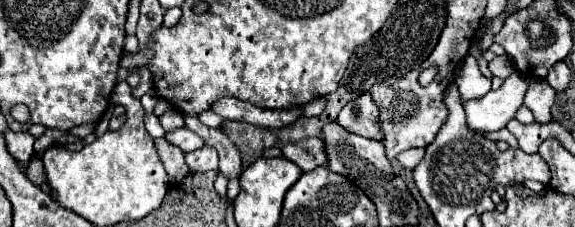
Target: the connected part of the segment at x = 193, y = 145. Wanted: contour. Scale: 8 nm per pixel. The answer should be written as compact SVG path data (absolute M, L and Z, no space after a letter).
M175 128L175 130L167 132L165 140L179 146L183 152L191 152L191 150L197 150L197 148L203 146L203 140L195 132L191 132L187 128Z

